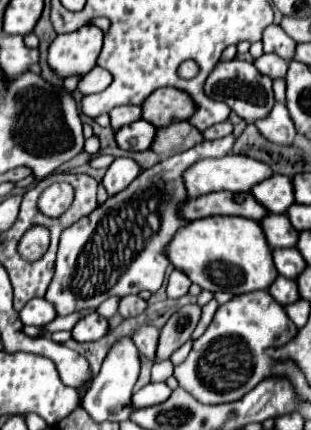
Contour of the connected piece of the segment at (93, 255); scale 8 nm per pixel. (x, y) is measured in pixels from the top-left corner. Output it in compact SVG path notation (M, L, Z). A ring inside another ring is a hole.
M225 136L221 140L203 140L201 144L193 146L187 152L175 154L147 170L143 170L125 190L119 194L109 196L103 204L99 204L89 216L81 218L73 226L69 226L61 234L59 252L57 252L57 264L55 264L55 276L49 284L49 290L45 298L57 306L59 316L73 314L83 308L97 308L103 300L109 296L127 296L127 294L139 294L141 290L157 292L165 280L165 270L169 266L169 258L165 254L169 242L177 234L177 230L185 228L189 224L187 218L181 216L181 206L187 202L187 190L183 174L189 170L195 162L203 158L221 158L233 148L233 136Z

